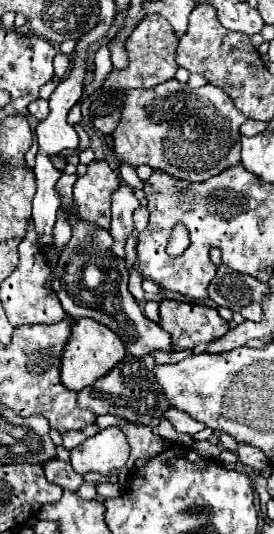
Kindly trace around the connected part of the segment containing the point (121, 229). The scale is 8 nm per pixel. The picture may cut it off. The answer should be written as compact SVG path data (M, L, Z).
M122 184L114 194L112 194L112 224L110 224L110 232L116 240L114 244L114 254L124 258L124 244L126 238L132 234L134 230L134 222L132 222L132 214L134 210L140 206L138 198L134 196L134 188Z

